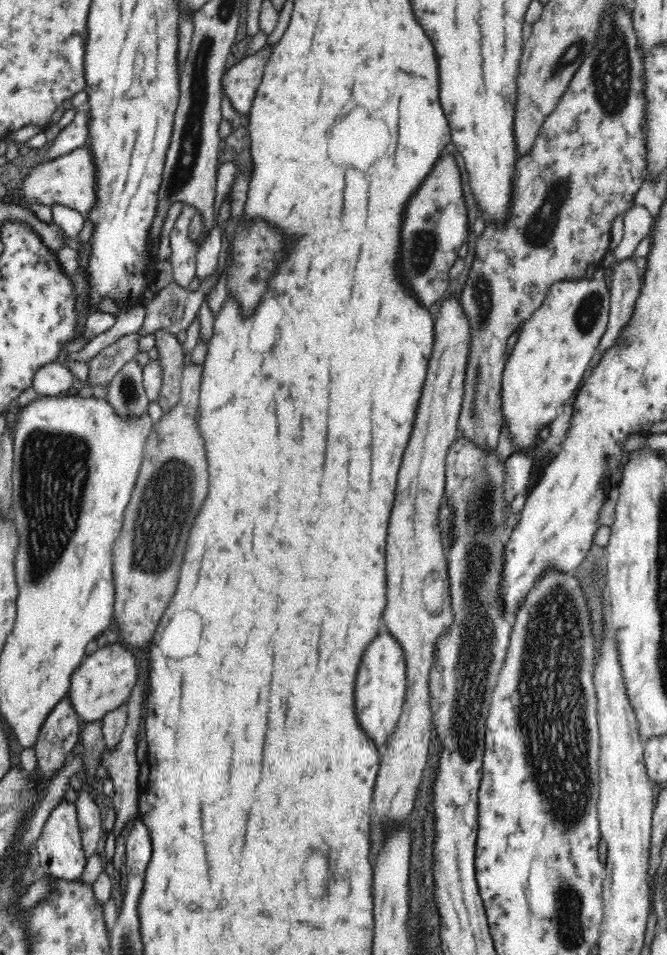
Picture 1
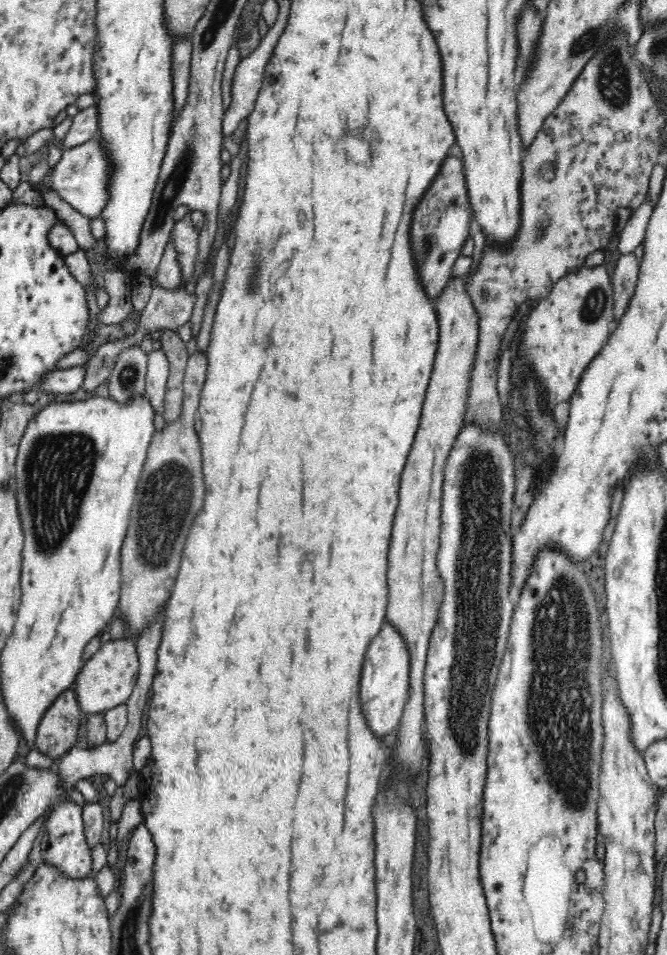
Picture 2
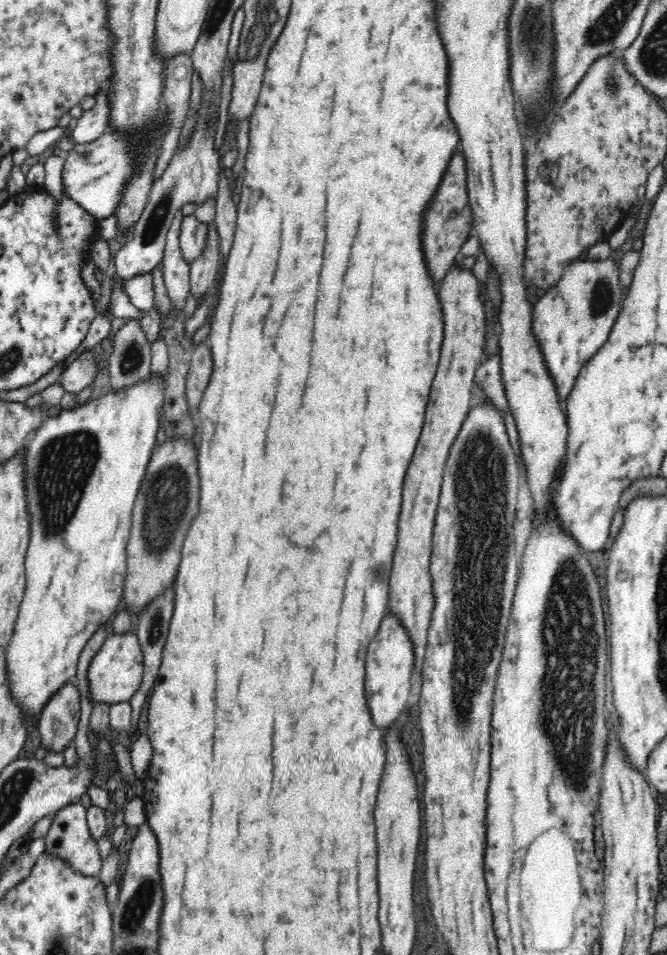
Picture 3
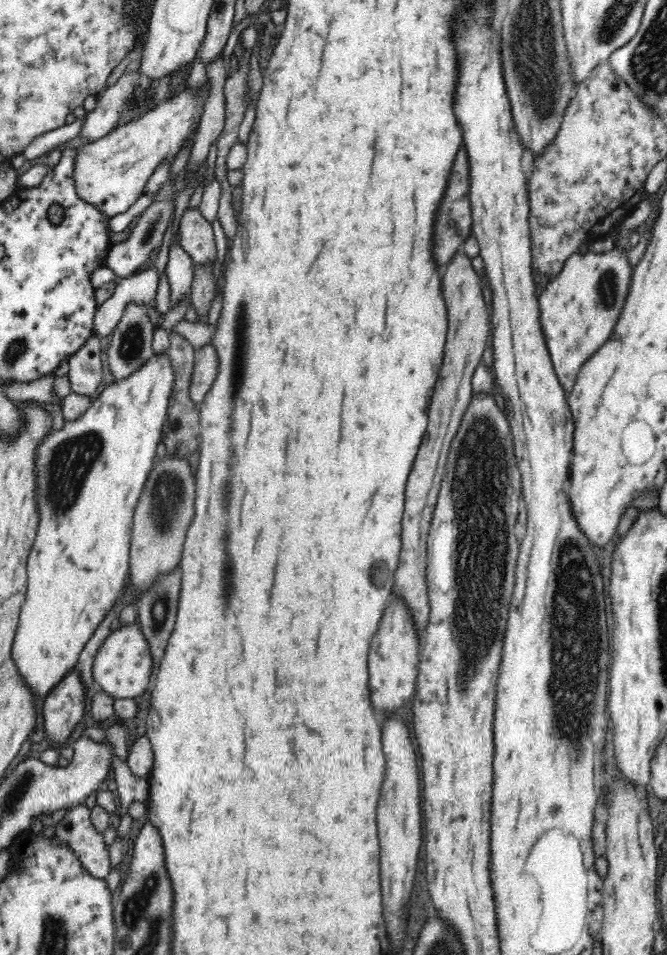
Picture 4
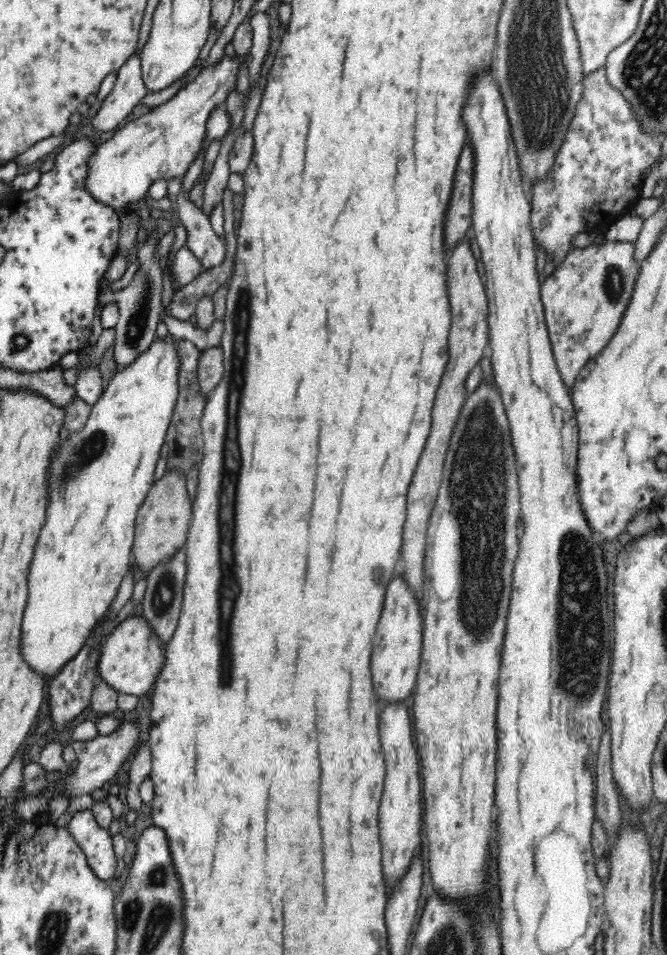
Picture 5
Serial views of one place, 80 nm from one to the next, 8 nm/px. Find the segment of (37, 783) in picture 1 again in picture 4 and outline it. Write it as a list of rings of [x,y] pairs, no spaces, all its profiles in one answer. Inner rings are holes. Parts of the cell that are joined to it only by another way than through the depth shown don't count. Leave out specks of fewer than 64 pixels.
[[[74,668],[45,696],[42,706],[45,735],[53,744],[67,742],[83,715],[84,685]]]

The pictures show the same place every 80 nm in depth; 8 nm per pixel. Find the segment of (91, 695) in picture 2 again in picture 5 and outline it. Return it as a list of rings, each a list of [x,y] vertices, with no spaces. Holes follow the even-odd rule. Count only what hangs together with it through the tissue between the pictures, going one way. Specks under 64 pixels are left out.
[[[139,614],[134,617],[128,616],[118,626],[112,628],[102,640],[98,653],[100,656],[96,662],[96,676],[118,694],[123,695],[146,694],[154,686],[165,660],[164,651],[160,651],[152,627]]]

